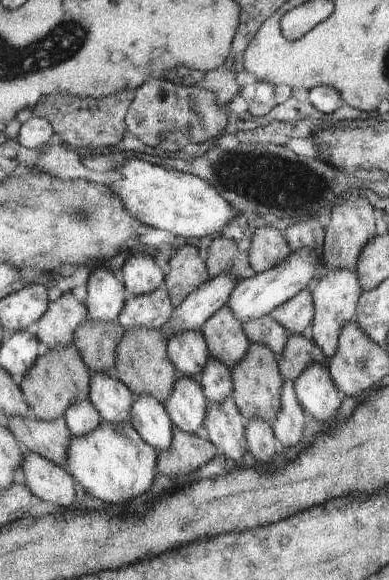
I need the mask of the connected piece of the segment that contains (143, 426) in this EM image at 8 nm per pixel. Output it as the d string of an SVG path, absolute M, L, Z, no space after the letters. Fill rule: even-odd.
M134 394L130 409L130 424L138 435L158 451L168 451L172 443L172 423L164 404L158 403L152 395Z

